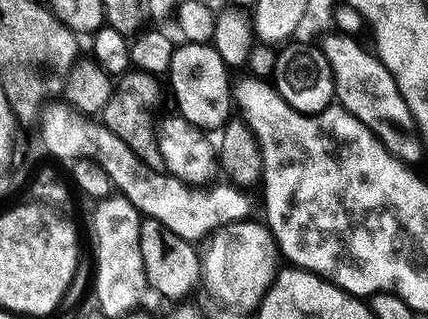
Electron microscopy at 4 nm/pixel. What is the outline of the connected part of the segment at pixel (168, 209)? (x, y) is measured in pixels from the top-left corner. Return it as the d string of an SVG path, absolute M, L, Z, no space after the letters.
M66 104L54 106L44 109L41 115L44 148L55 158L84 158L101 164L112 187L127 198L143 218L157 220L169 228L169 232L181 236L189 243L199 244L202 238L202 242L210 239L223 227L230 227L233 222L242 222L252 217L251 198L247 195L250 193L246 189L234 184L211 184L206 188L199 184L188 185L163 170L149 168L149 164L142 162L123 140L109 132L107 126L98 124Z

